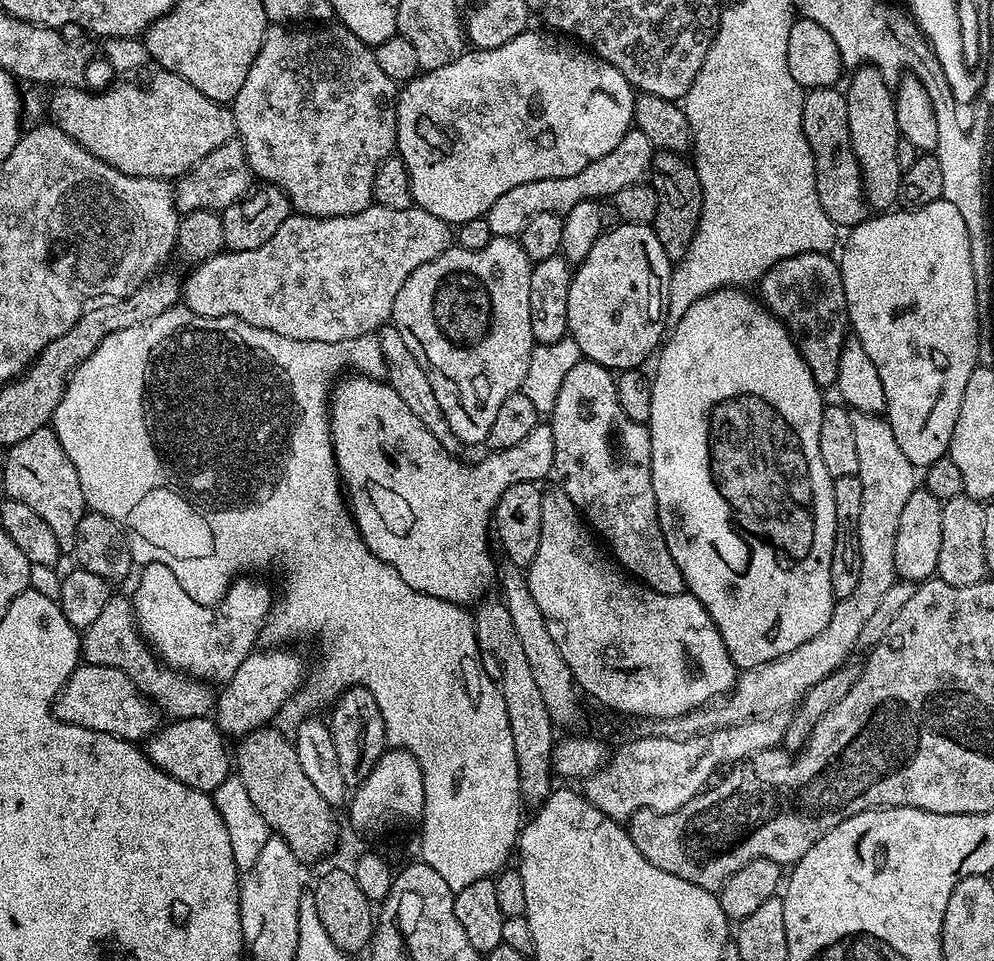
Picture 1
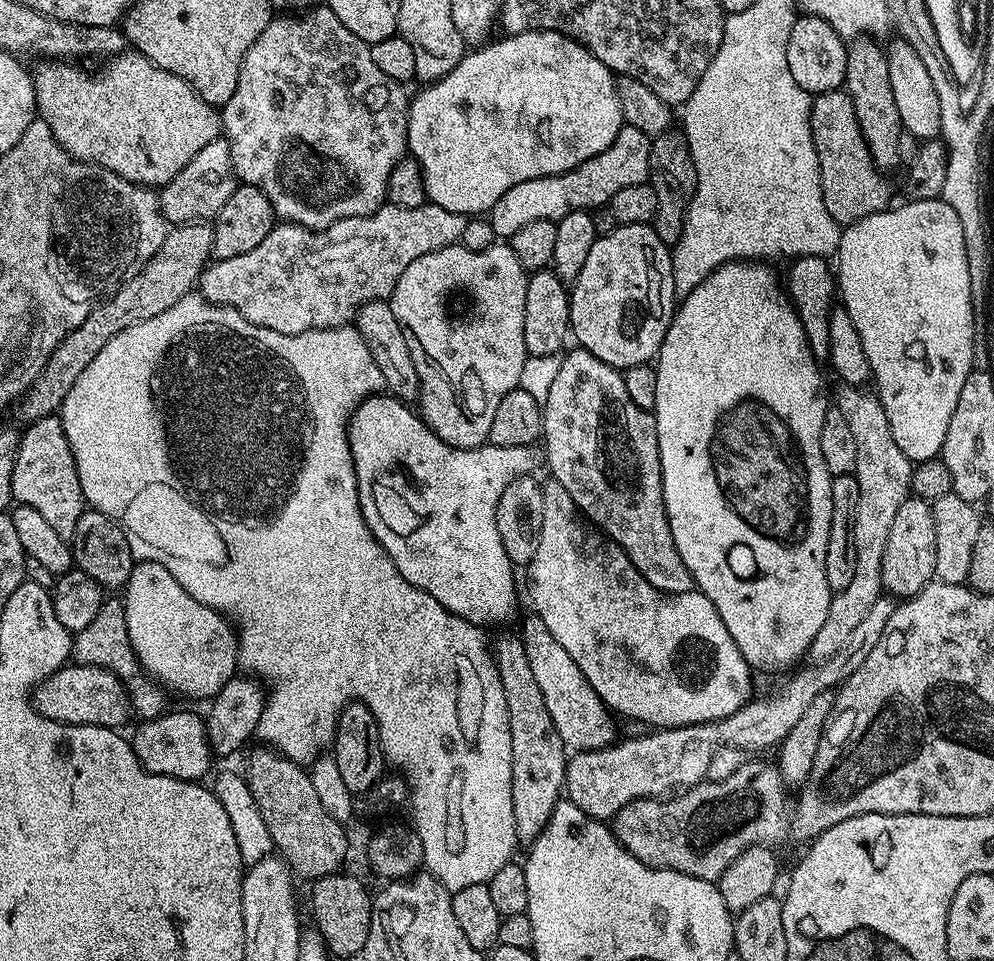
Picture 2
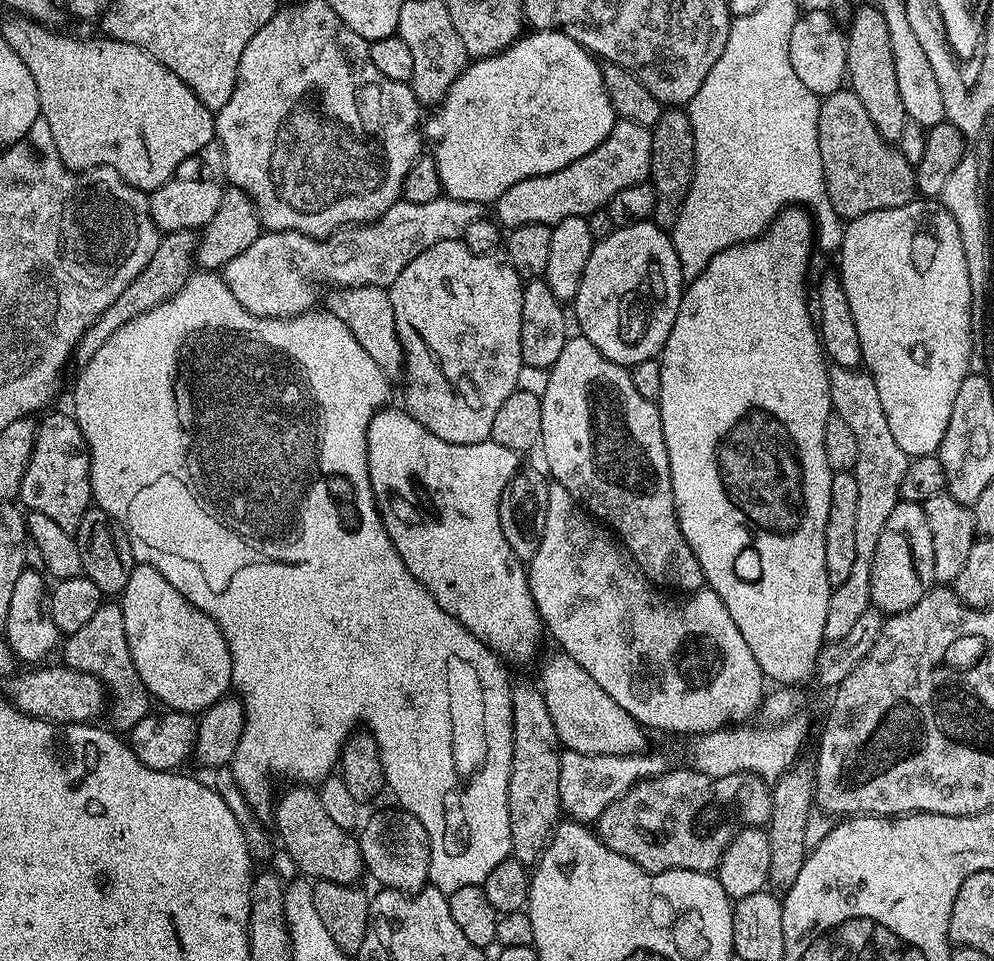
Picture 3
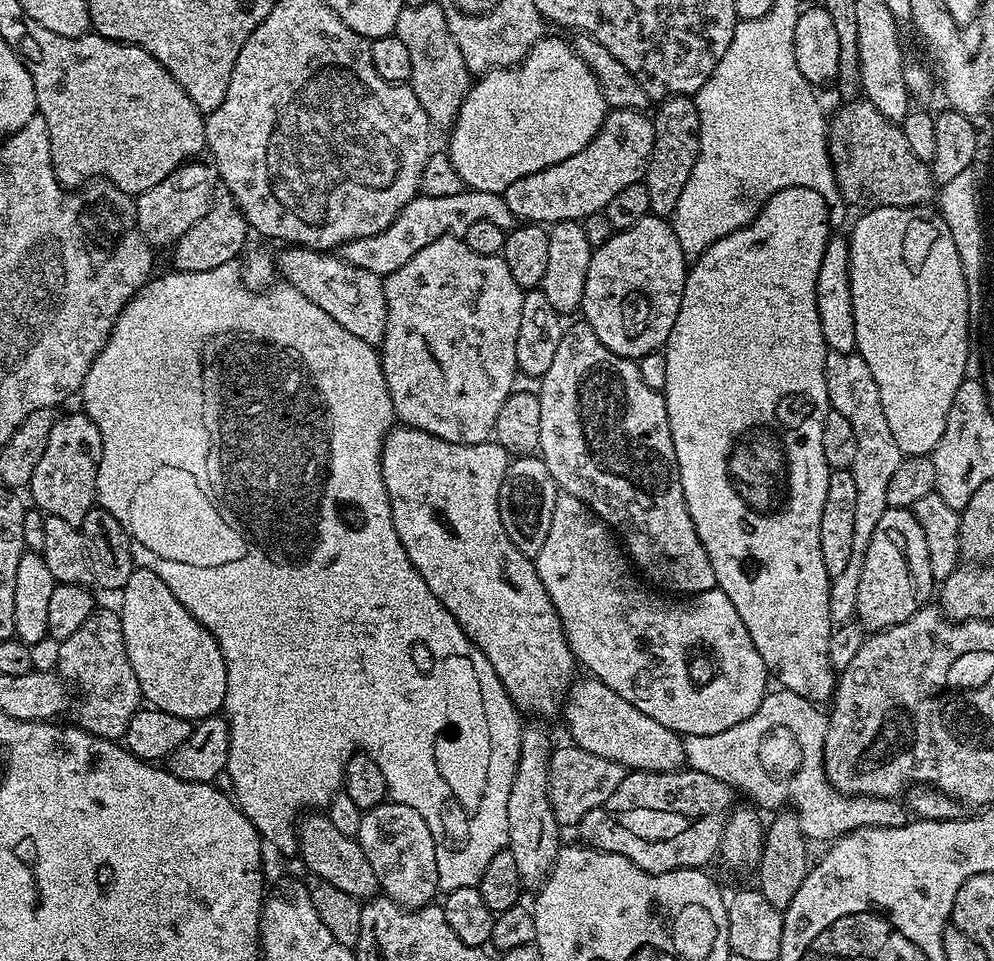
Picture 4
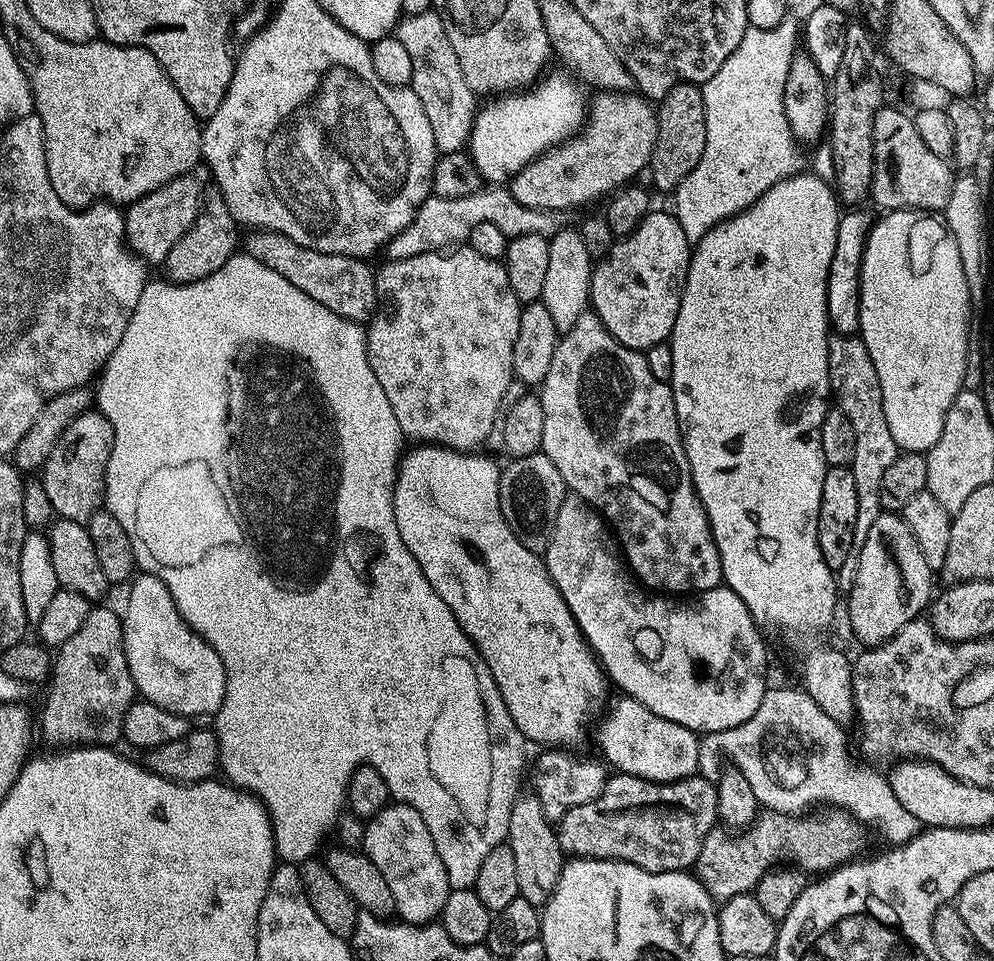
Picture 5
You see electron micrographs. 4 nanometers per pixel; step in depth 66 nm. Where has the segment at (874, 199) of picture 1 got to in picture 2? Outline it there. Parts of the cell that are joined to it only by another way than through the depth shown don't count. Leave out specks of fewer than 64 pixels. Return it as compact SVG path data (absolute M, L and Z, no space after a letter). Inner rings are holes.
M857 38L848 44L846 58L846 78L844 88L852 100L854 114L858 118L858 126L862 130L862 138L872 155L877 168L889 170L900 164L898 154L898 138L902 131L898 109L894 104L893 87L890 86L887 54L883 47L876 45L872 38Z

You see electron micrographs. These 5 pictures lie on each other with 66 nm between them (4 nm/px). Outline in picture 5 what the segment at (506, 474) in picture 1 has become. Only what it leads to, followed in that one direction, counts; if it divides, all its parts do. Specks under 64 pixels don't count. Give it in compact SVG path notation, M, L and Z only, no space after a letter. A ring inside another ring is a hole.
M420 444L410 448L401 455L396 469L396 485L394 486L396 532L402 534L402 542L406 546L406 550L410 550L410 554L414 554L418 566L422 566L422 574L426 574L428 587L436 591L436 596L442 598L442 602L446 606L450 606L458 626L462 626L464 633L472 639L472 645L480 651L480 656L486 662L490 674L494 674L498 694L502 694L502 702L506 702L506 710L510 710L510 718L514 718L514 726L518 726L525 741L532 743L533 740L536 744L544 744L540 746L551 746L556 750L575 749L575 744L583 742L592 715L596 711L598 711L597 713L601 711L600 700L607 701L609 699L610 681L604 675L604 669L601 668L600 661L596 659L591 646L584 640L574 614L570 614L558 586L554 586L543 559L537 553L526 550L526 546L522 546L522 542L518 542L518 538L514 538L514 530L510 530L510 526L506 526L500 509L501 465L496 465L488 456L476 456L480 454L472 452L456 452L452 448L442 448L439 444Z

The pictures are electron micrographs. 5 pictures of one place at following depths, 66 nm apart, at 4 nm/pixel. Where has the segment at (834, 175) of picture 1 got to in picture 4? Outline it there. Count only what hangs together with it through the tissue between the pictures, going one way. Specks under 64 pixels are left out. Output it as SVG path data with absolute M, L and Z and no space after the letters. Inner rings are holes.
M852 98L837 110L831 113L830 123L828 125L828 156L832 160L832 170L836 174L836 184L840 187L840 193L844 199L845 205L856 207L856 210L867 210L870 208L915 208L924 206L929 203L928 200L932 196L932 188L934 189L934 181L932 178L931 167L925 161L918 158L918 154L914 154L914 150L910 150L910 142L906 142L906 134L903 127L895 120L888 120L882 114L878 114L878 110L866 99Z

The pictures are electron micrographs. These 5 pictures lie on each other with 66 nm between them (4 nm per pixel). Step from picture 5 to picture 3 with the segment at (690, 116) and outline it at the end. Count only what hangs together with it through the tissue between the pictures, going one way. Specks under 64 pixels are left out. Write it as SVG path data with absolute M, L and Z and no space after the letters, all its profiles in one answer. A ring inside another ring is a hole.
M672 106L661 111L658 122L651 128L652 133L652 171L650 183L656 195L656 205L652 220L659 228L671 230L678 222L682 202L690 190L694 174L694 130L690 126L687 111L680 106Z

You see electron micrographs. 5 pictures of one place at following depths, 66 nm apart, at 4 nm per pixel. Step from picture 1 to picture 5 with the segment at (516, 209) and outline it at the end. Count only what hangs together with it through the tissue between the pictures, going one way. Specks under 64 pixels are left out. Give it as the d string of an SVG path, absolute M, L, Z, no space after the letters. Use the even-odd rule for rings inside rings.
M597 91L593 96L586 108L584 126L571 140L544 152L511 177L511 194L522 206L549 212L580 208L599 196L615 193L649 167L656 145L657 109L635 91Z

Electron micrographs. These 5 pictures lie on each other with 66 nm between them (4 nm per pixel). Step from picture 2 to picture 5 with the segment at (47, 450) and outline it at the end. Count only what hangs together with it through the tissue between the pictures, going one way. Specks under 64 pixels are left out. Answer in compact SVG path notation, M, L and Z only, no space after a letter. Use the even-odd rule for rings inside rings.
M98 410L84 412L58 438L54 450L44 459L42 483L55 515L65 520L87 522L104 504L104 475L110 462L114 430Z

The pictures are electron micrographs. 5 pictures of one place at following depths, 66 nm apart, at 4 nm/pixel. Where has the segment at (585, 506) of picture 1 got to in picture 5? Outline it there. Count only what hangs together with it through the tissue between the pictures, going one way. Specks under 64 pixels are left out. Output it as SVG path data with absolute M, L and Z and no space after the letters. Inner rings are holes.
M591 310L584 312L578 317L578 322L574 322L574 326L570 326L570 330L566 330L557 339L554 359L550 361L550 371L546 373L543 384L539 385L538 395L542 402L542 451L544 456L550 458L550 462L554 462L554 466L558 466L558 474L562 474L565 489L571 495L581 496L614 529L614 535L622 549L622 555L637 581L645 589L659 590L664 594L699 594L711 588L721 587L724 579L722 562L718 554L718 546L712 540L708 515L696 494L696 487L692 482L690 462L686 458L684 439L680 436L680 423L676 417L672 385L669 381L659 380L654 378L654 374L650 374L650 366L646 366L644 352L622 346L622 342L618 342L602 326L602 322L596 317L595 312Z

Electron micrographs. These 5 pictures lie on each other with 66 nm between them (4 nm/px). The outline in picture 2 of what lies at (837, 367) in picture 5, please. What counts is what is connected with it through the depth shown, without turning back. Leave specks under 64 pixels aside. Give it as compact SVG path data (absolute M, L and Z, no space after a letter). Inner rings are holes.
M840 386L836 392L836 400L834 396L834 406L842 410L858 446L858 462L854 473L858 482L858 510L854 514L854 551L858 554L858 567L854 570L854 579L851 580L850 586L833 595L830 610L826 610L826 622L822 622L814 642L808 647L807 655L813 656L811 659L816 662L838 654L838 650L846 646L850 633L860 625L862 618L866 618L870 606L874 606L874 602L882 595L882 554L886 554L886 538L890 538L890 526L898 515L898 506L902 506L902 502L910 498L912 487L913 461L908 460L902 450L898 450L898 442L894 442L894 434L890 434L890 422L886 422L886 410L882 410L879 396L871 391L864 391L868 390L860 386Z

